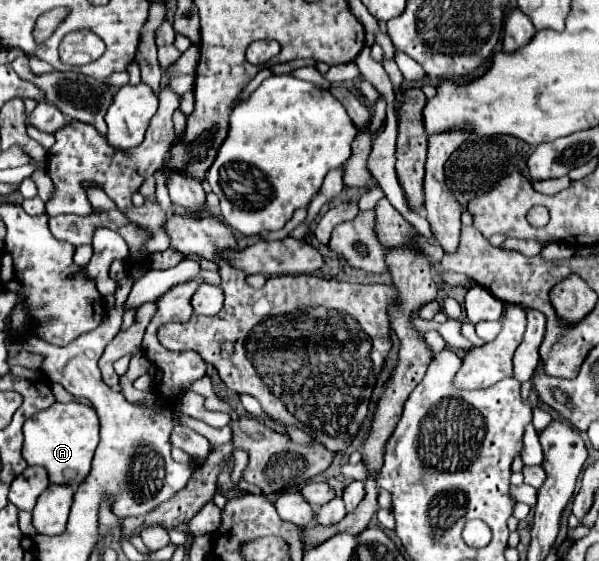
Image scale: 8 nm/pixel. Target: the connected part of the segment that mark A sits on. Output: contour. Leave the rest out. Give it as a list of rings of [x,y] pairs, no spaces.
[[[76,400],[68,404],[56,402],[24,422],[22,456],[28,464],[44,466],[54,484],[80,484],[90,472],[92,456],[98,446],[98,430],[98,414],[88,404]]]

